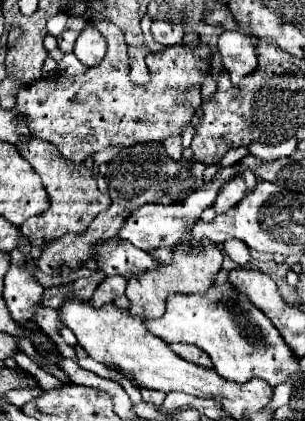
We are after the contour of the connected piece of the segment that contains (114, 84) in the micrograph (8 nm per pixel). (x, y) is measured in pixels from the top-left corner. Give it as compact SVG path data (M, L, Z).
M98 19L90 21L94 29L102 33L102 37L108 41L108 51L106 57L100 65L90 67L84 75L76 77L66 77L66 75L52 75L52 77L42 77L34 81L32 85L24 87L18 97L16 97L16 107L20 111L20 117L28 125L28 129L44 139L56 145L62 153L62 157L82 163L88 155L106 149L108 145L134 145L134 143L148 143L148 141L162 141L166 135L182 135L182 127L190 123L192 111L186 107L180 107L176 103L176 95L184 89L190 89L192 85L202 85L202 73L208 73L208 57L210 57L210 47L206 41L200 39L198 49L192 47L182 47L182 45L172 45L164 49L162 53L150 53L146 57L146 65L150 69L150 81L144 85L136 85L130 81L130 61L128 61L128 51L126 51L126 41L122 37L122 31L108 19Z

